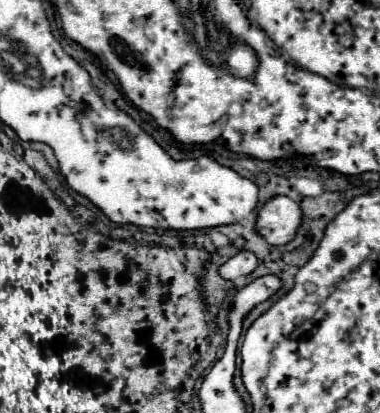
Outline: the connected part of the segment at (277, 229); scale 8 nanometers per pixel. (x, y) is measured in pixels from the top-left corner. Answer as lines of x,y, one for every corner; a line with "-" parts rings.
275,196
261,208
255,228
267,240
267,244
283,246
295,238
301,224
301,206
287,196

